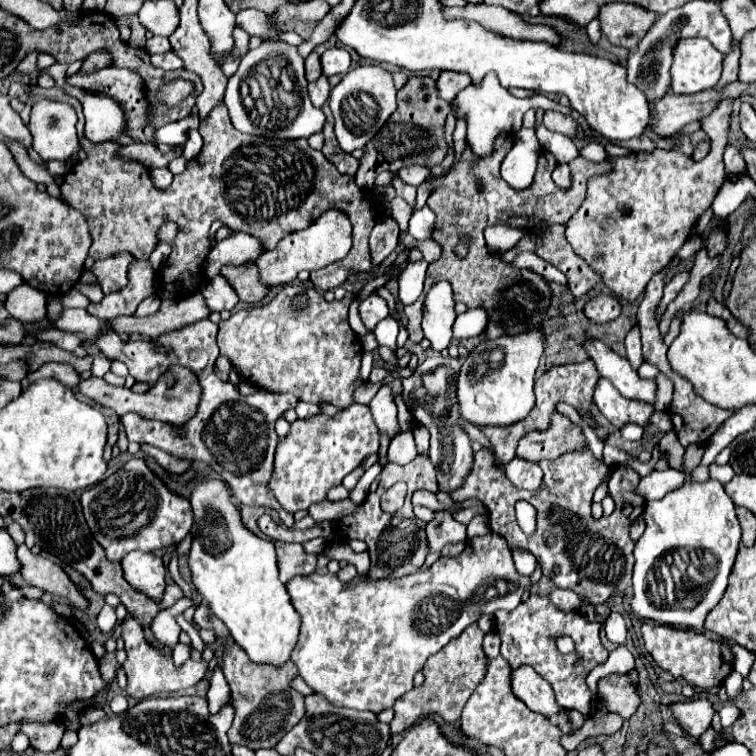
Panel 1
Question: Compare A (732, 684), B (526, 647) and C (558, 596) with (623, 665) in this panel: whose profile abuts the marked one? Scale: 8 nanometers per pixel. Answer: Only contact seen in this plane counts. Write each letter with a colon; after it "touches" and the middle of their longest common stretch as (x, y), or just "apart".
A: apart
B: touches (590, 672)
C: apart

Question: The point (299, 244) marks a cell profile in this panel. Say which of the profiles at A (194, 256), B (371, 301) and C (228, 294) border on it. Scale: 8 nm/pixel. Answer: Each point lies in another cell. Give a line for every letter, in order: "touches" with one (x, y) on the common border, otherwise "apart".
A: touches (312, 223)
B: apart
C: apart

